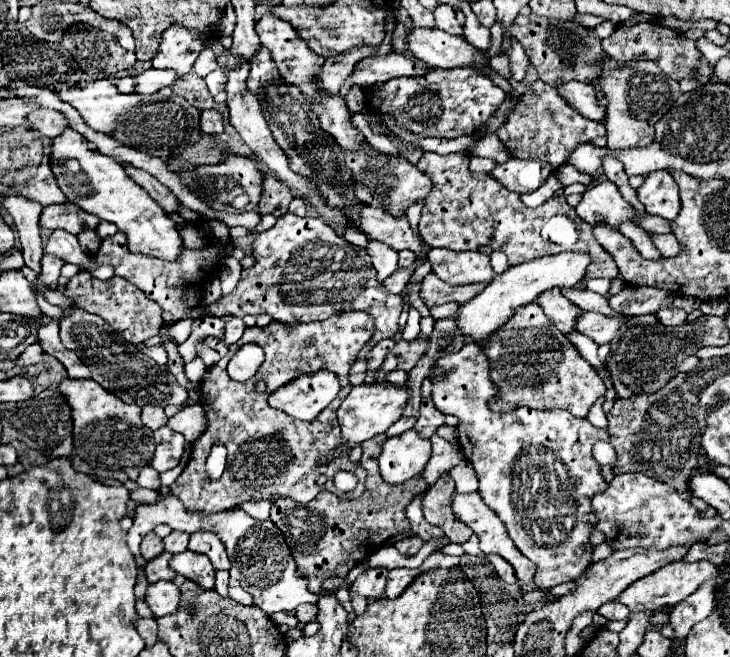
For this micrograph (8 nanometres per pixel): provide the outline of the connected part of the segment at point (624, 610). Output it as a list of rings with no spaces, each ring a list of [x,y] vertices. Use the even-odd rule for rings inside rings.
[[[611,601],[611,603],[601,605],[597,613],[601,613],[605,619],[627,619],[629,607],[625,607],[625,605],[619,603],[619,601]]]

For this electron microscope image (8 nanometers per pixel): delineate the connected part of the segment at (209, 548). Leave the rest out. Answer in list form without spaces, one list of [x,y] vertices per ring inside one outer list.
[[[207,531],[193,533],[191,541],[189,541],[189,551],[207,555],[215,569],[229,569],[229,565],[231,565],[227,559],[227,551],[215,533],[207,533]]]

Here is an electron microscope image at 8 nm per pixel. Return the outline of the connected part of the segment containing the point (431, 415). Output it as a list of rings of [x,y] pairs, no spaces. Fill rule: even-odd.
[[[425,379],[425,381],[423,381],[423,387],[421,387],[421,391],[423,391],[423,399],[421,399],[421,413],[419,413],[417,421],[415,421],[415,431],[417,431],[421,437],[425,437],[425,439],[429,439],[429,437],[435,433],[435,429],[437,429],[439,425],[443,425],[443,423],[445,423],[443,413],[433,405],[431,389],[433,389],[431,381],[427,381],[427,379]]]

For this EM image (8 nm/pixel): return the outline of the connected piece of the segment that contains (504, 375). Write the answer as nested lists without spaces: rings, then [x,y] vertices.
[[[537,303],[519,307],[511,323],[491,339],[485,351],[491,361],[491,379],[499,387],[499,399],[491,401],[493,411],[527,405],[531,409],[565,409],[583,419],[589,407],[607,391],[595,369],[543,315],[543,309]]]

